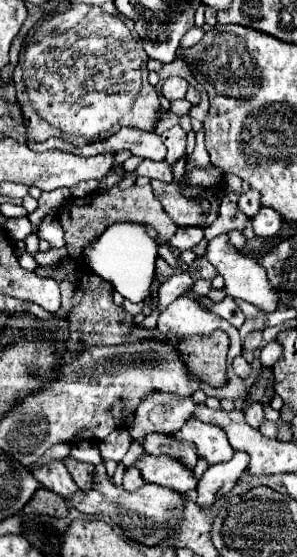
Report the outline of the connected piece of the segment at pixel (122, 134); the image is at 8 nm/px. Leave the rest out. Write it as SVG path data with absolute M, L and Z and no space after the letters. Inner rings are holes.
M120 129L112 137L96 143L86 145L72 145L68 141L62 141L60 137L50 137L42 143L28 141L32 151L48 151L48 149L60 149L66 153L76 153L82 157L92 157L98 153L112 153L112 151L130 151L136 157L150 159L150 161L162 161L166 157L166 147L154 131L140 131L140 129Z

